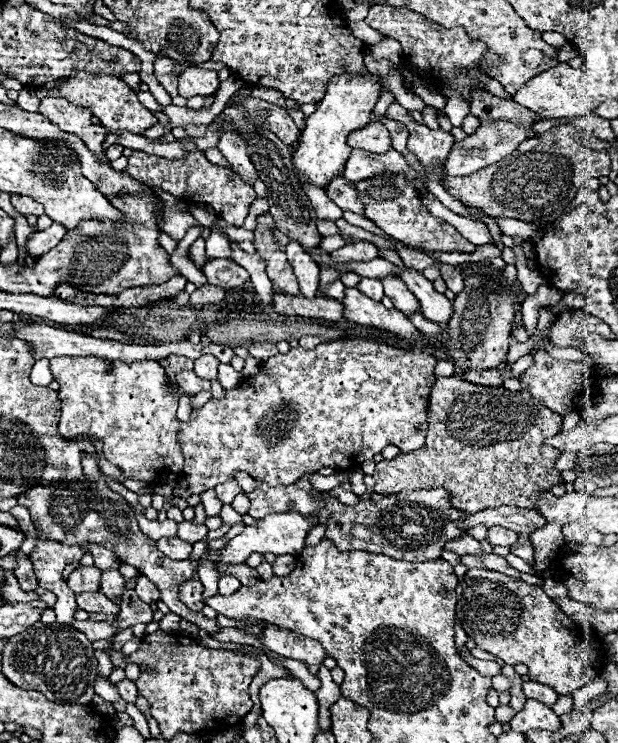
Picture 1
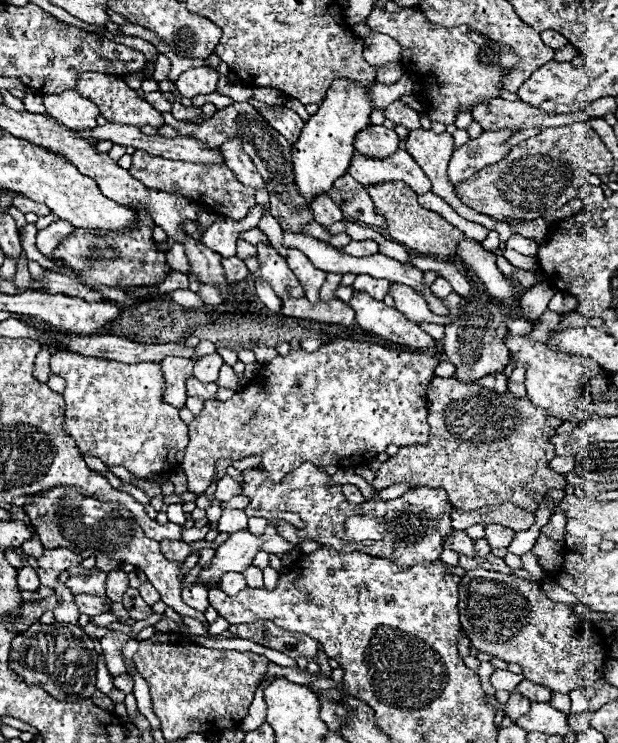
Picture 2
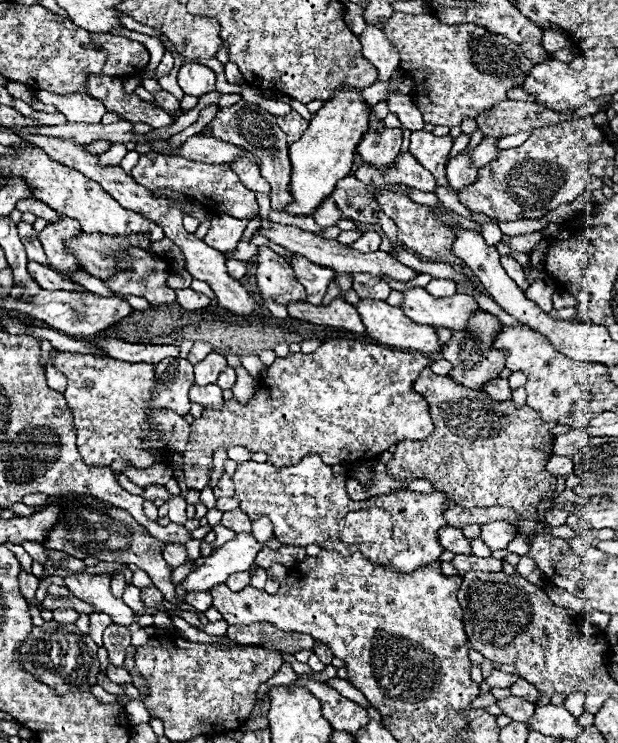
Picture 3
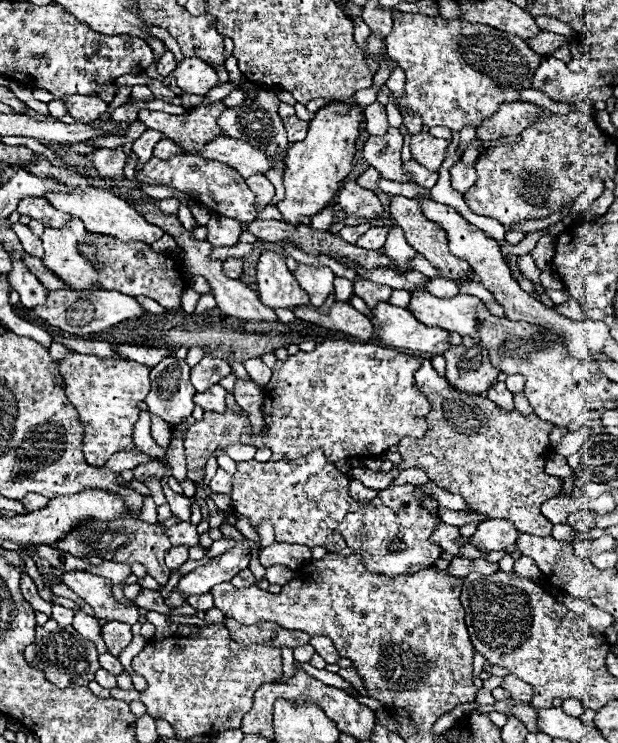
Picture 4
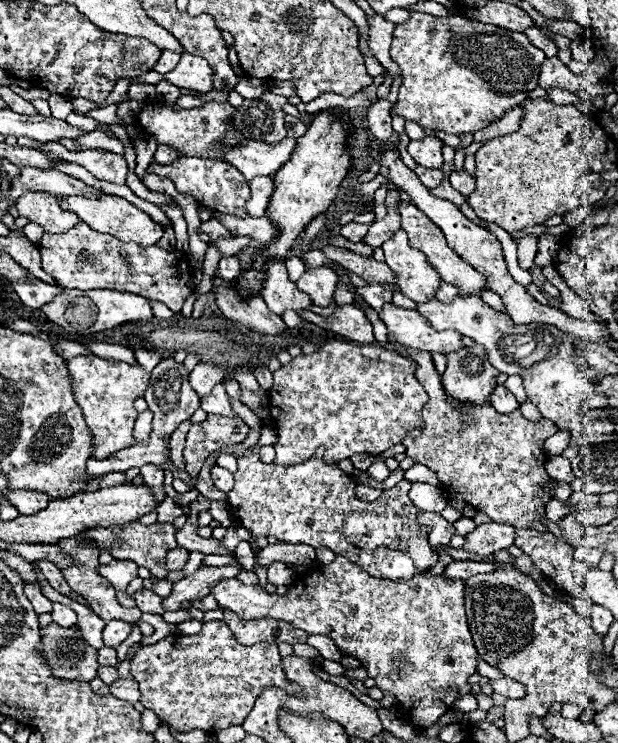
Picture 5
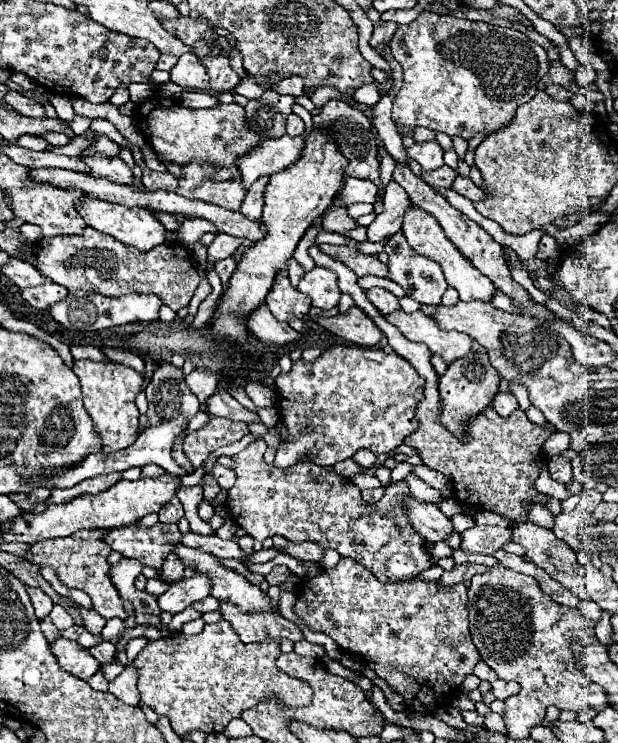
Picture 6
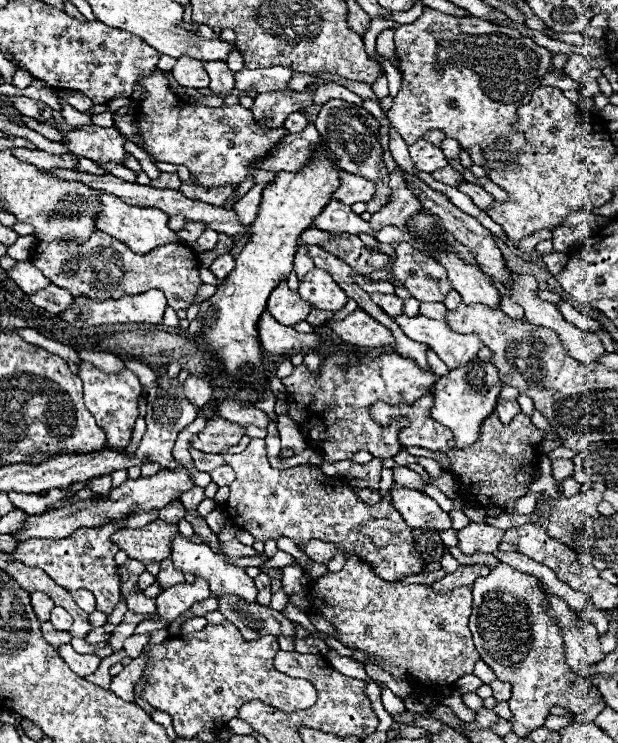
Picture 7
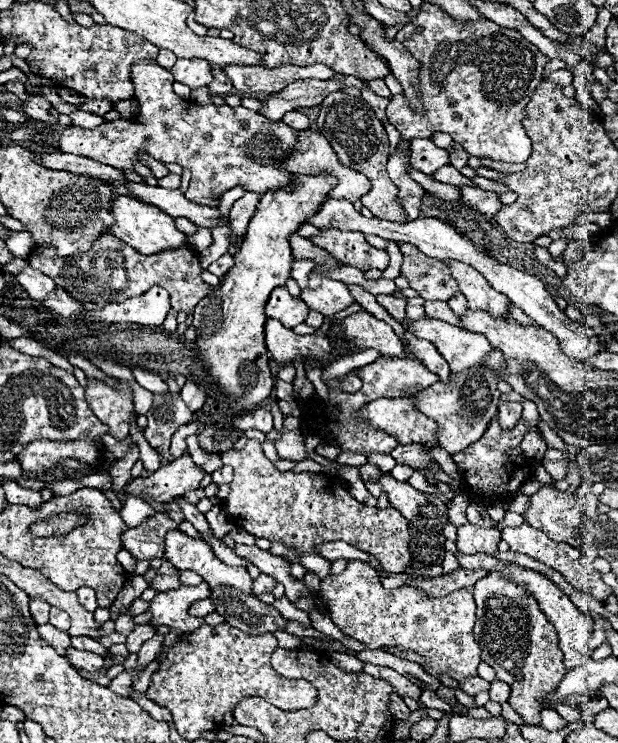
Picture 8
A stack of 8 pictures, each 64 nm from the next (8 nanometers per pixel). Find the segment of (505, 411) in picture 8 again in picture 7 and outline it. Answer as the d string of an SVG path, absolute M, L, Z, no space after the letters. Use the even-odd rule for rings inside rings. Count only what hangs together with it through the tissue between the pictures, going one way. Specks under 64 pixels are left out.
M500 398L498 404L496 404L496 412L498 412L502 424L508 424L508 422L514 420L516 414L520 414L520 406L518 406L516 400L502 400Z

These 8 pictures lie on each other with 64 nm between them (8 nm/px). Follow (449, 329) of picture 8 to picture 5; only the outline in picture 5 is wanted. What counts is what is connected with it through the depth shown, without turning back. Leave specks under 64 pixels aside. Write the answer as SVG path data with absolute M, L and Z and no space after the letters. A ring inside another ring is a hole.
M386 304L380 312L380 320L386 324L388 334L392 334L404 346L420 348L432 354L440 352L444 356L464 348L462 334L458 334L456 330L434 330L432 324L416 310Z

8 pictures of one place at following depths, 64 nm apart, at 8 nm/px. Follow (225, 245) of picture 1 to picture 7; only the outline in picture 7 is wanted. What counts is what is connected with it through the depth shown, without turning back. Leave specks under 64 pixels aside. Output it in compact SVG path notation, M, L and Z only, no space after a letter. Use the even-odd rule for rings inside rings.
M188 220L186 228L180 230L178 236L182 238L182 242L184 242L186 246L192 246L204 228L206 228L206 224L202 224L202 222L194 222L194 220Z

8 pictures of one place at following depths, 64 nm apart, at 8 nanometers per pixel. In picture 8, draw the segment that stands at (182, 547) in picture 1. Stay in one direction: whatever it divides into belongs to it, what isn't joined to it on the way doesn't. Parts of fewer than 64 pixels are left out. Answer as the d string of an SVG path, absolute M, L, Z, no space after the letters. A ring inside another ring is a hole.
M158 574L152 582L150 582L150 588L154 588L156 592L166 592L166 590L176 590L180 586L180 580L178 580L178 574Z

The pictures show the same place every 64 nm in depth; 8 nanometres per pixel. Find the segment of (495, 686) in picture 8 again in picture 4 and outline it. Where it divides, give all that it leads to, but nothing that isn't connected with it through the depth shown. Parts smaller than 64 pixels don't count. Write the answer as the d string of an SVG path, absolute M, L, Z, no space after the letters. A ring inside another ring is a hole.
M506 676L506 678L502 680L500 688L508 690L512 700L528 702L528 700L532 698L532 688L530 688L530 686L526 686L526 682L522 682L522 680L520 680L520 678L516 678L516 676Z

